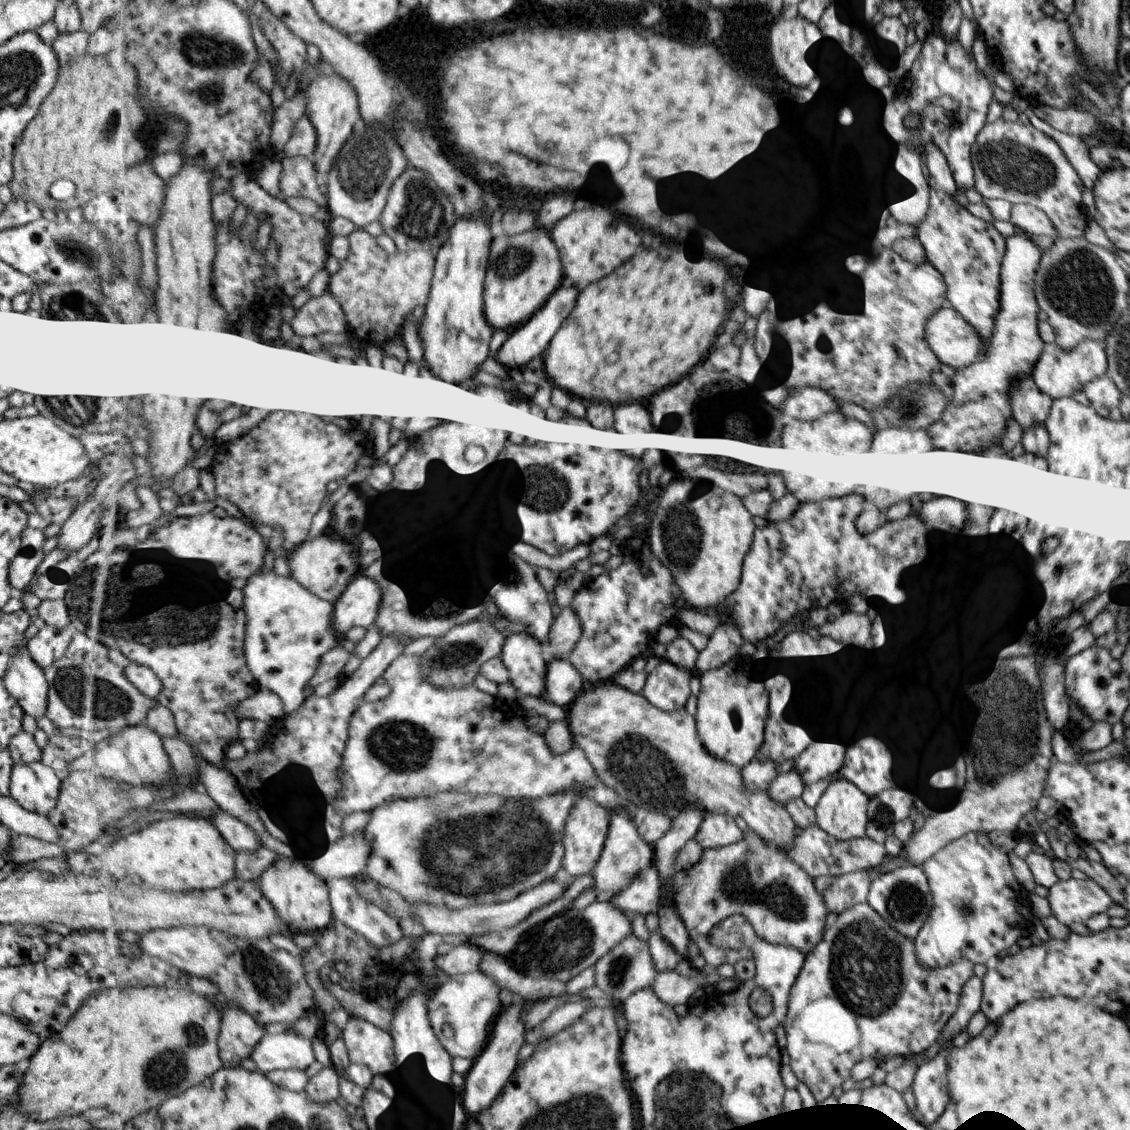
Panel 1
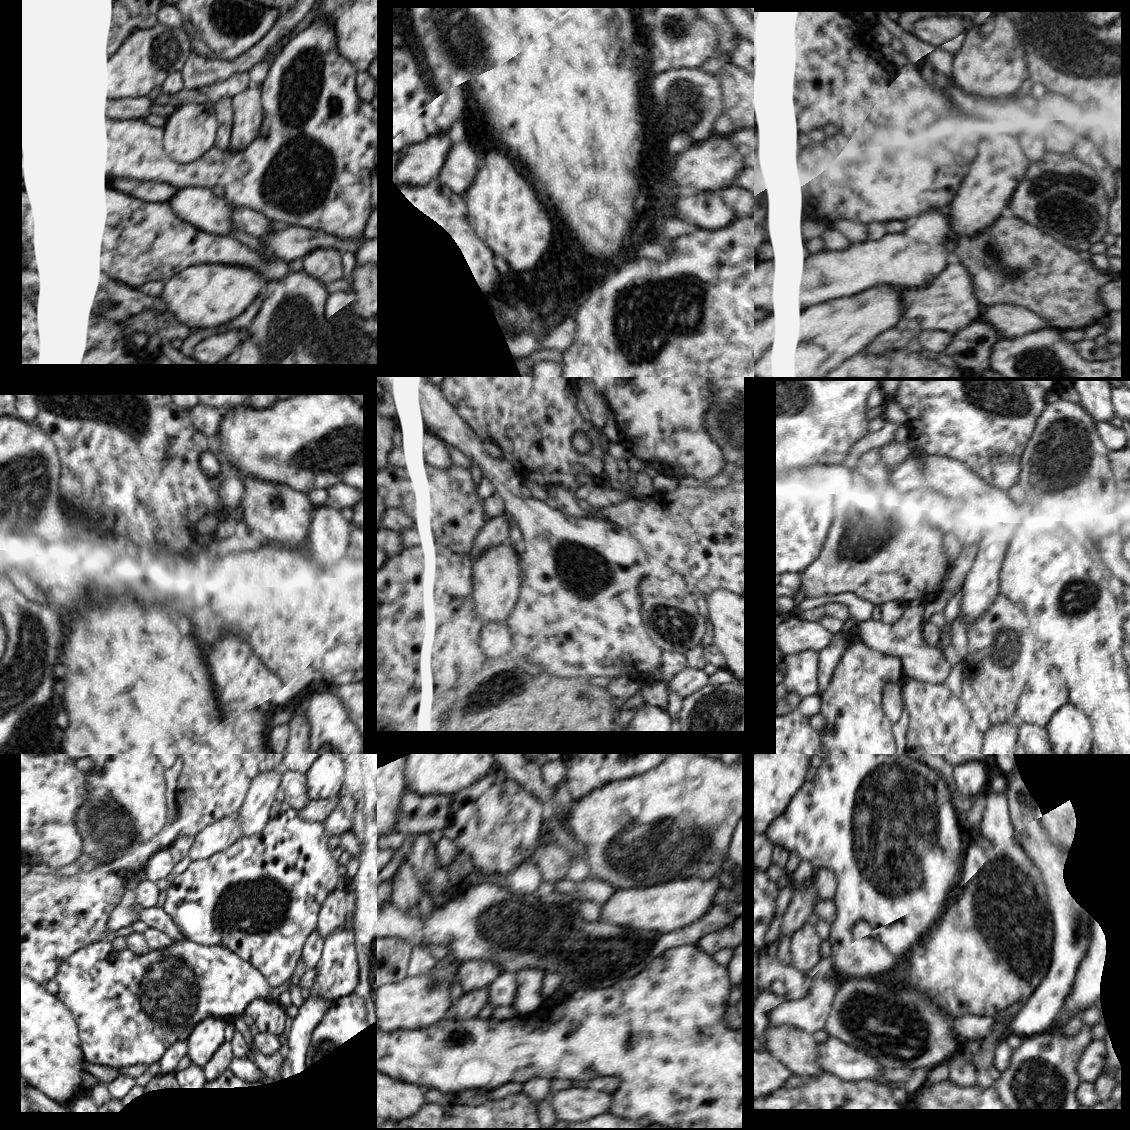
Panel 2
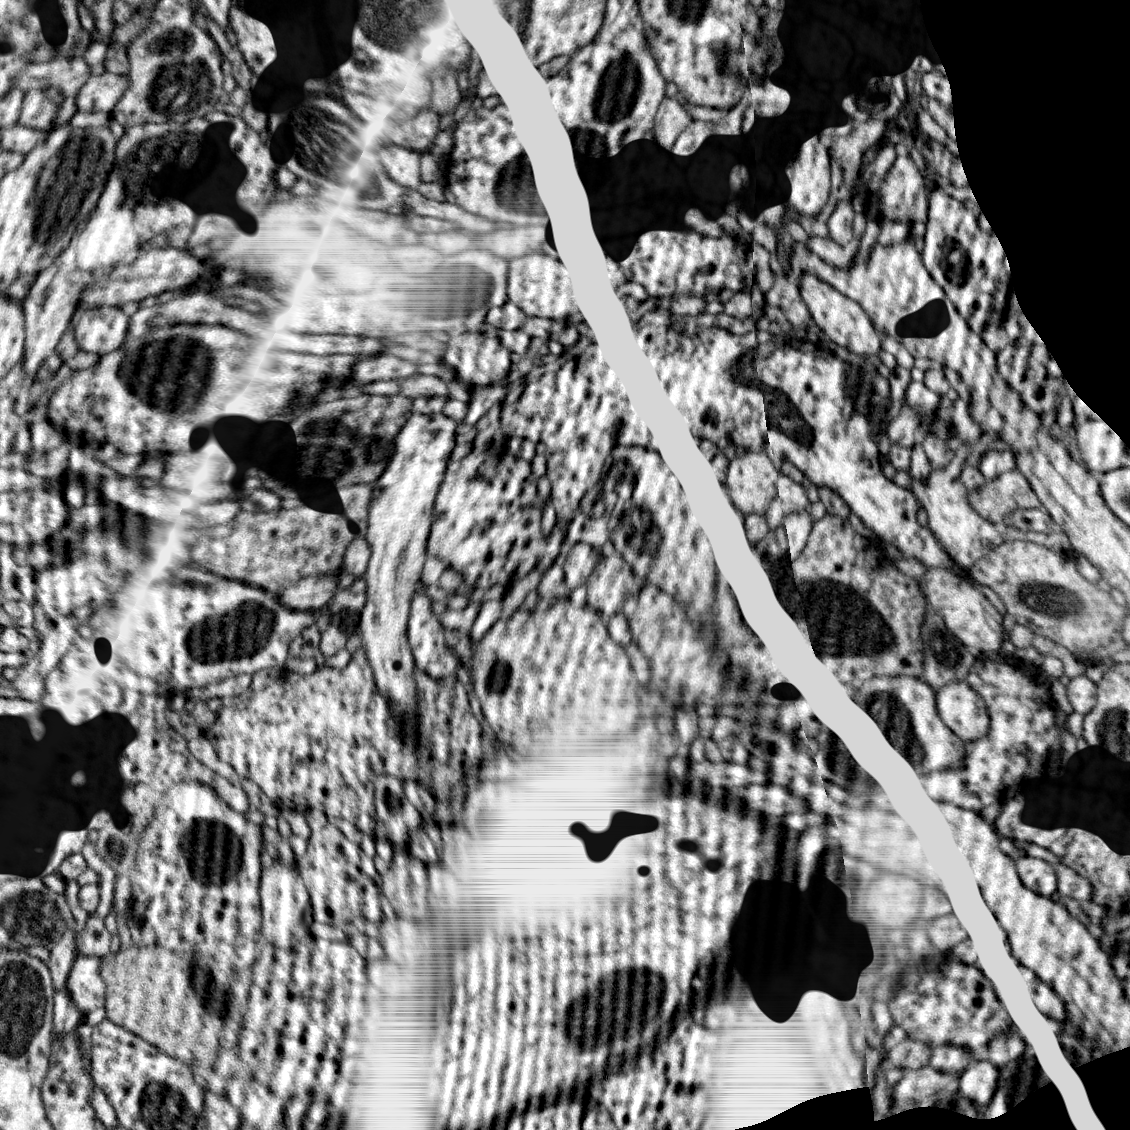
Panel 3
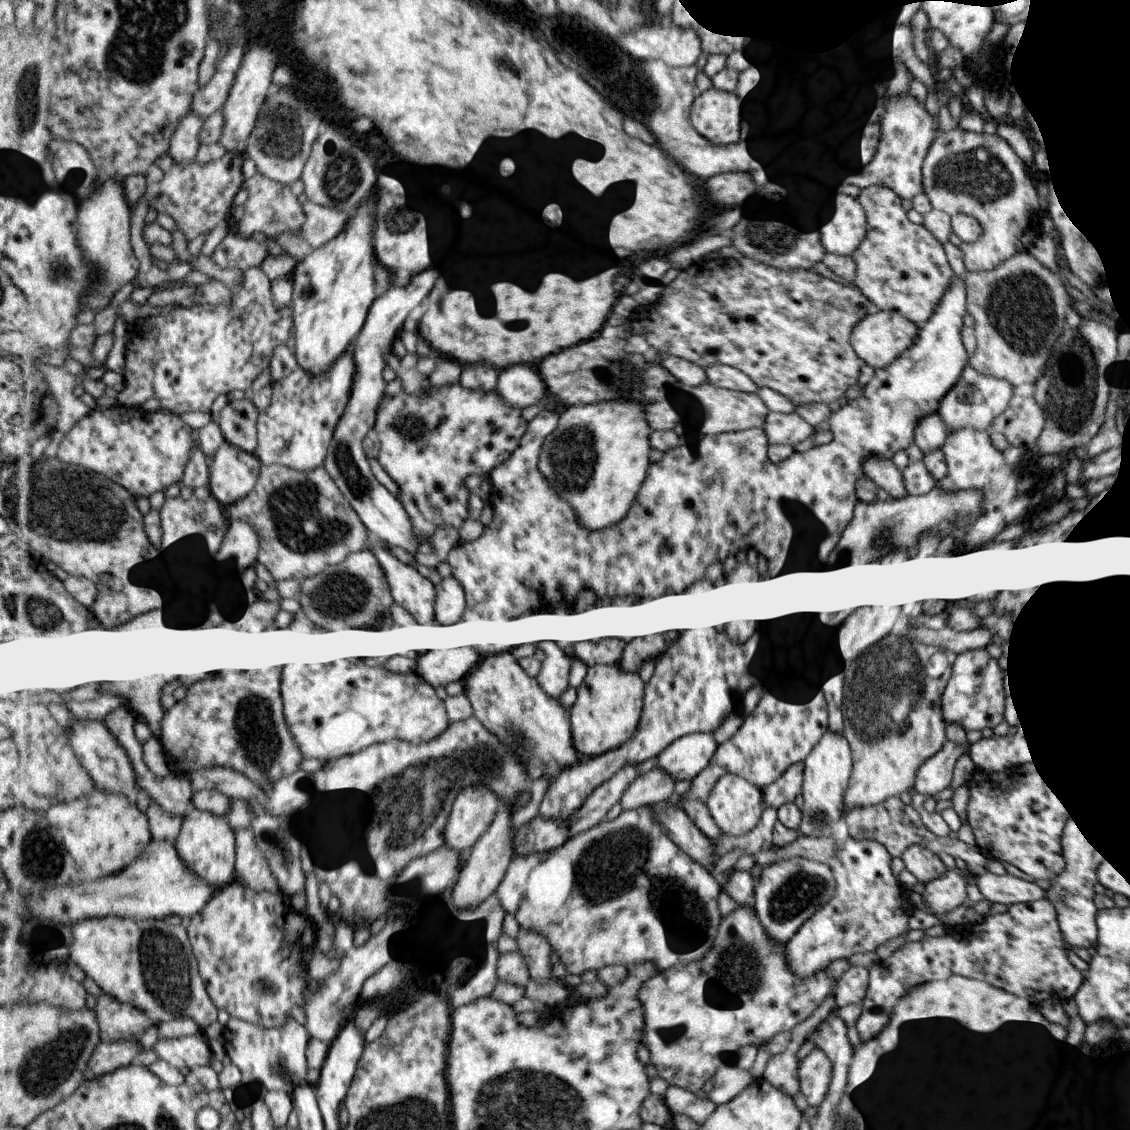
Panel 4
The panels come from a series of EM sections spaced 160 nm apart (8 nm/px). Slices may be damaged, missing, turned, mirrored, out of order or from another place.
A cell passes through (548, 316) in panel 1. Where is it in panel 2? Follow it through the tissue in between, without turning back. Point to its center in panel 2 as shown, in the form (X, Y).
(906, 259)

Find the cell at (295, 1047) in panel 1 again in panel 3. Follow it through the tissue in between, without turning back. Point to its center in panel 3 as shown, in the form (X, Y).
(104, 90)

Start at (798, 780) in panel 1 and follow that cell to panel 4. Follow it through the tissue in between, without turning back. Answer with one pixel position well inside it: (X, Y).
(656, 786)

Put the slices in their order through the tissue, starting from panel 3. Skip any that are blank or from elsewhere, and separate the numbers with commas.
3, 2, 4, 1

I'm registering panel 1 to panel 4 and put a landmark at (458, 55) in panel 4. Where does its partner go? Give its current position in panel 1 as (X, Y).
(549, 82)

